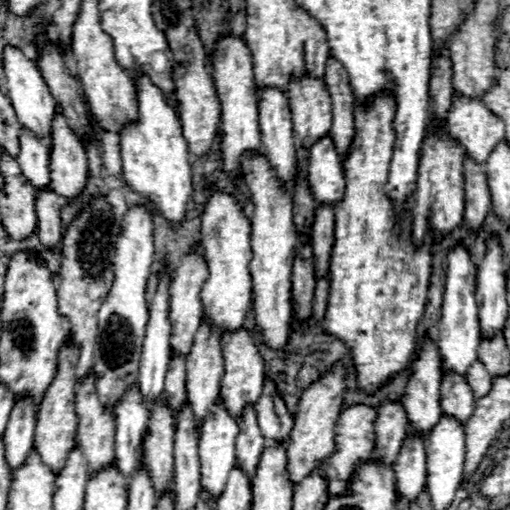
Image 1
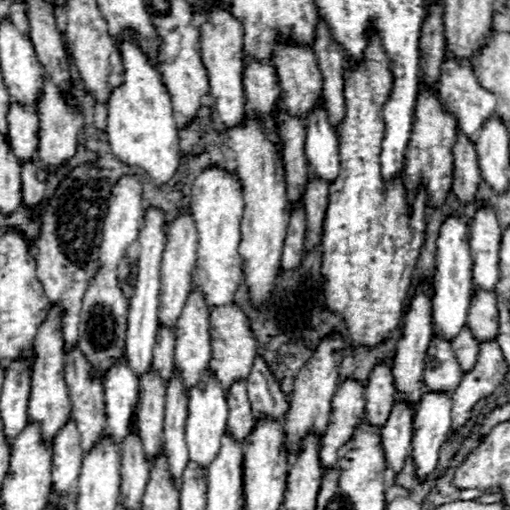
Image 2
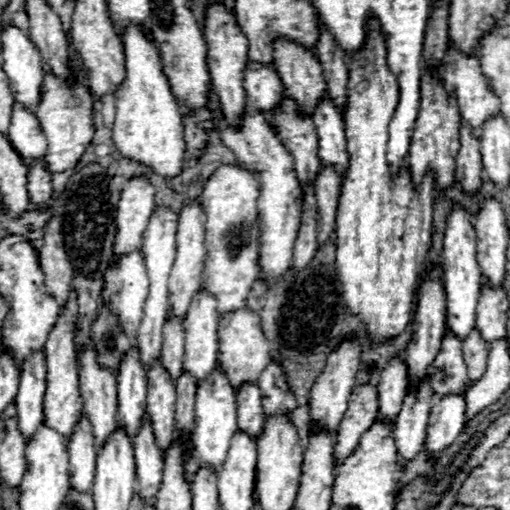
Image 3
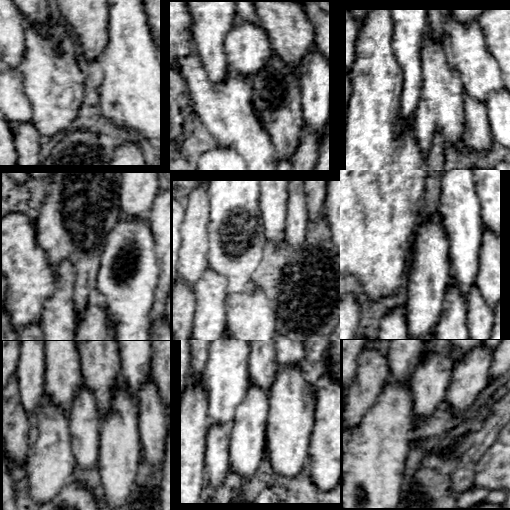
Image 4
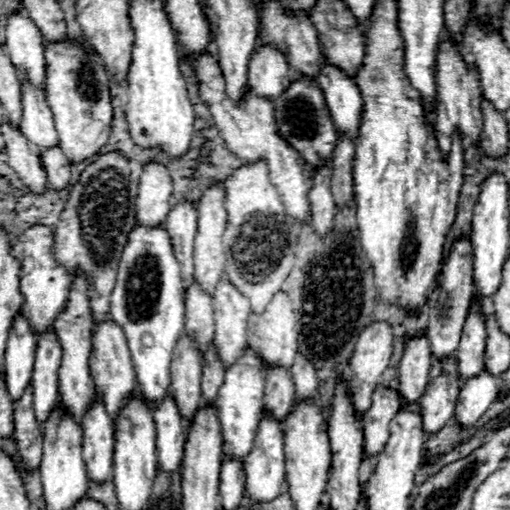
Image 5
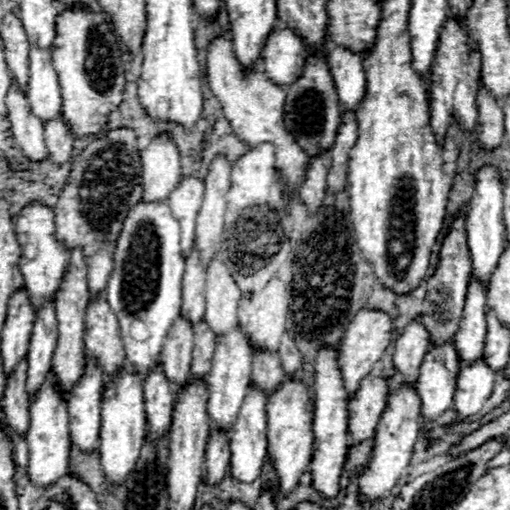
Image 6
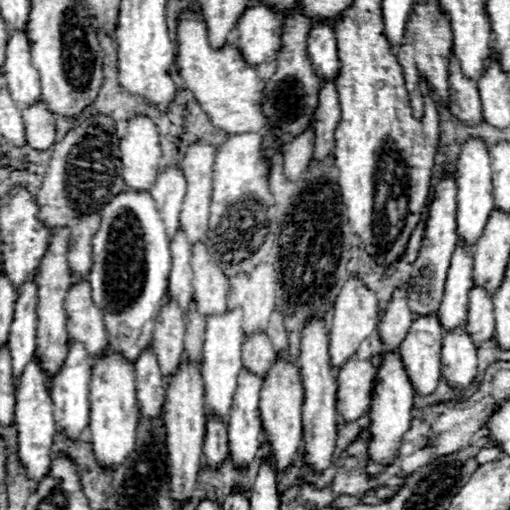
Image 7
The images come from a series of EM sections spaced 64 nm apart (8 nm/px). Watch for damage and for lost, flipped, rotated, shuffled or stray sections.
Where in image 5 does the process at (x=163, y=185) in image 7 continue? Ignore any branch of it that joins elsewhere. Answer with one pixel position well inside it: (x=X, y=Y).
(x=182, y=219)

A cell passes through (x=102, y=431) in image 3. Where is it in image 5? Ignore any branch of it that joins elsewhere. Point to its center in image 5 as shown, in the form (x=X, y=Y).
(x=112, y=369)

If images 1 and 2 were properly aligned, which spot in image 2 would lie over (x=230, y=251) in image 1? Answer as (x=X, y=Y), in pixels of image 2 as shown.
(x=219, y=236)

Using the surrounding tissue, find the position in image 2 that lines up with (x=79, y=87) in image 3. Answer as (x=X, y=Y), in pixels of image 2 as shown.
(x=71, y=71)

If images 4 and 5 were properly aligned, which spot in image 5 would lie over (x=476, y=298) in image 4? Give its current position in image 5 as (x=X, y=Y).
(x=493, y=339)

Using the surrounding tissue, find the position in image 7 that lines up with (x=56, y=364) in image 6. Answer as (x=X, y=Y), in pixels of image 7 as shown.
(x=38, y=364)

